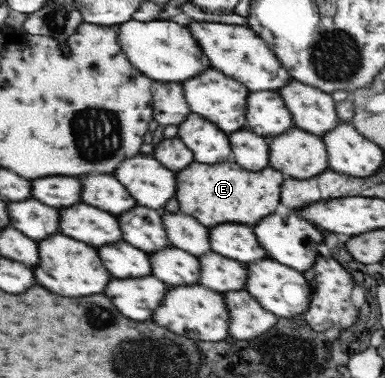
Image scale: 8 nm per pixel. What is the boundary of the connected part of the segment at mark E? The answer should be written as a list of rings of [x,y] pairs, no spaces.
[[[233,160],[220,164],[192,162],[188,169],[178,172],[179,190],[176,193],[180,211],[200,221],[205,227],[224,223],[252,226],[273,214],[279,206],[279,188],[284,176],[272,168],[258,171],[243,170]]]

